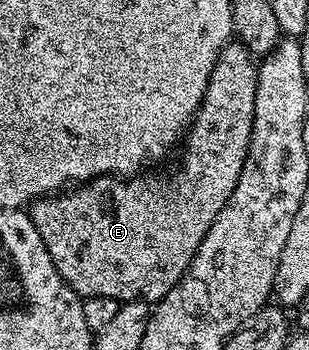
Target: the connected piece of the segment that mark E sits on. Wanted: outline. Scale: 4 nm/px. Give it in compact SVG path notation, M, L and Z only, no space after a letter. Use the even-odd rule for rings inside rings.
M230 41L221 50L221 56L217 59L217 64L213 66L213 72L209 78L209 84L205 90L205 96L201 102L201 107L193 121L189 125L189 130L183 136L183 146L181 151L181 168L169 175L145 175L149 173L138 173L132 177L102 177L90 179L88 183L74 186L72 189L62 190L48 197L33 200L28 208L28 215L33 219L35 229L39 229L39 237L43 237L43 245L47 245L47 253L51 253L51 261L55 261L55 269L63 282L75 292L76 295L85 299L91 297L111 297L118 301L144 301L149 305L156 305L161 302L167 293L171 293L174 285L181 282L182 277L187 274L191 261L199 249L199 245L204 241L206 233L211 229L215 217L219 217L219 209L227 205L231 193L235 193L235 185L239 185L239 177L243 173L243 165L247 161L249 152L249 142L253 132L253 118L255 117L255 89L257 88L258 64L254 56L249 54L246 47L239 41Z

